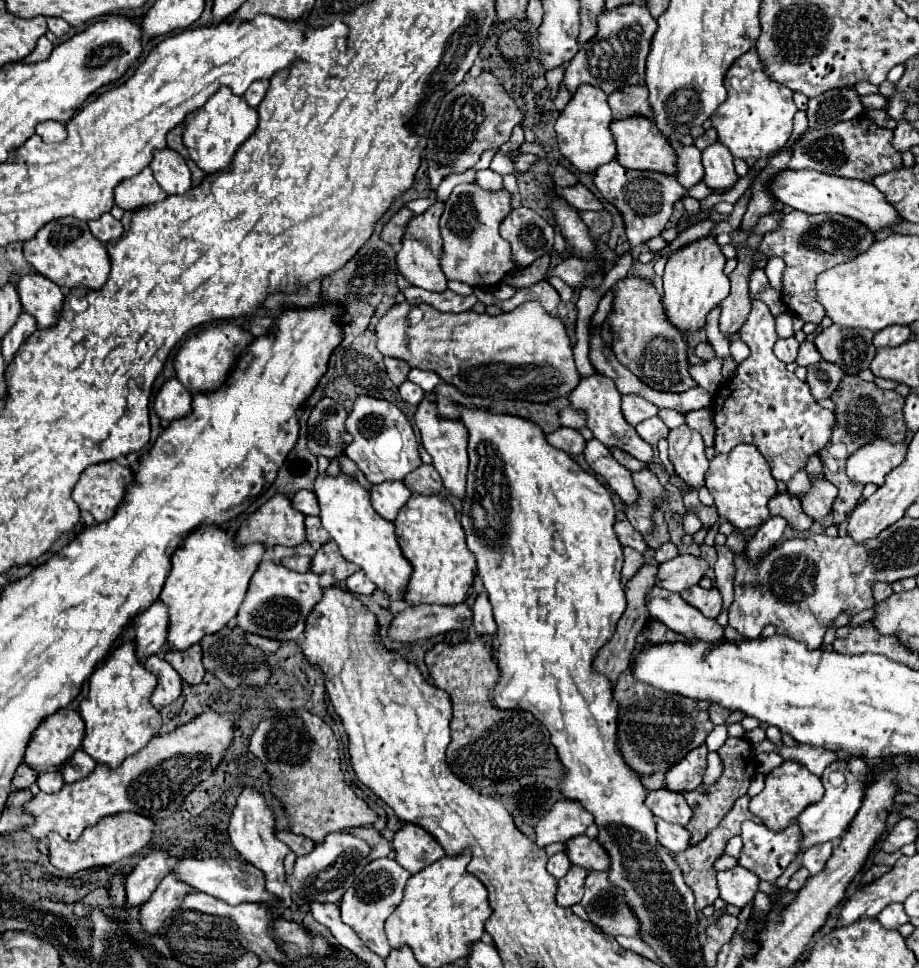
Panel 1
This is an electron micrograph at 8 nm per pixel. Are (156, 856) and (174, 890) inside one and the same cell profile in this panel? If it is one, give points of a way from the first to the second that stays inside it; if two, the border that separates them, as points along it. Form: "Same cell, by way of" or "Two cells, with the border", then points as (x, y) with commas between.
Two cells, with the border (141, 907), (143, 903), (149, 900), (149, 897), (159, 886), (159, 883), (172, 872)

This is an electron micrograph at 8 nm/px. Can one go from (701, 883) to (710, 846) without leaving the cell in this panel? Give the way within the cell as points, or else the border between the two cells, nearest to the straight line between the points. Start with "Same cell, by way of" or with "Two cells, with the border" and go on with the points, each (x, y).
Same cell, by way of (698, 863)

